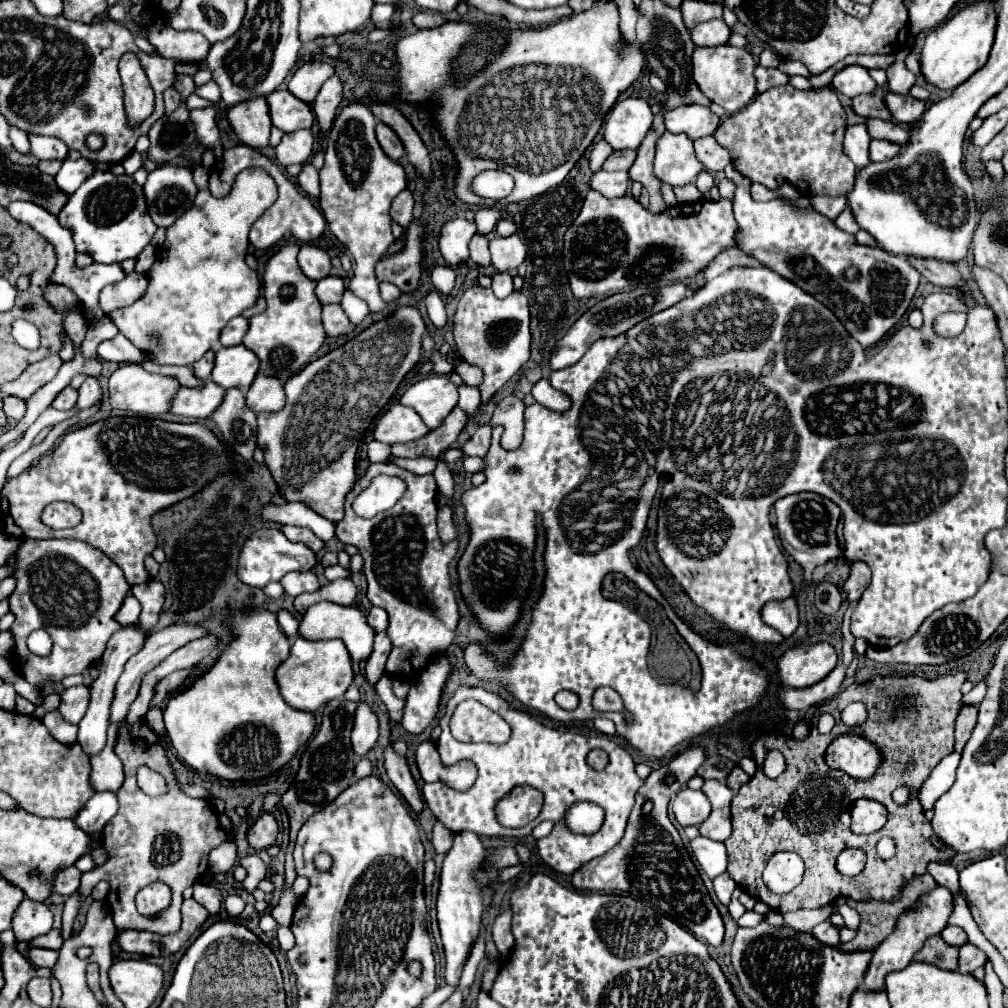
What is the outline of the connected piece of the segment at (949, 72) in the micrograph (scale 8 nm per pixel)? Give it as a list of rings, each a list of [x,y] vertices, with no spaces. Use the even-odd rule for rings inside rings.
[[[980,1],[956,13],[950,21],[946,21],[946,25],[934,29],[934,33],[928,33],[924,49],[920,53],[920,71],[924,81],[940,91],[952,91],[962,85],[970,75],[984,67],[990,47],[994,43],[994,27],[994,3]]]

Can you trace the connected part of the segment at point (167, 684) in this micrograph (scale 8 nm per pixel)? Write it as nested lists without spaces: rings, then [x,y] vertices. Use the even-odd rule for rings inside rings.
[[[188,667],[188,669],[182,669],[182,671],[174,671],[172,675],[164,677],[156,689],[154,689],[154,697],[150,701],[150,707],[162,707],[162,703],[176,691],[180,691],[184,687],[184,681],[192,675],[198,673],[198,667]]]

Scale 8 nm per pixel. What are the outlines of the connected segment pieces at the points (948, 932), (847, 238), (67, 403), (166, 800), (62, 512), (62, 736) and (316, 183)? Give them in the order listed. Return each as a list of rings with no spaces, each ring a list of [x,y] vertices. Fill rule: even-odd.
[[[946,927],[942,933],[942,939],[952,945],[952,947],[962,947],[964,943],[968,943],[968,937],[966,937],[966,931],[960,929],[960,927]]]
[[[732,165],[724,173],[738,185],[734,215],[738,225],[736,247],[740,251],[824,303],[864,347],[880,341],[902,319],[920,283],[920,273],[904,257],[880,247],[858,245],[854,235],[838,229],[834,221],[814,209],[796,211],[782,199],[758,203],[750,197],[750,179],[744,179]]]
[[[66,387],[58,393],[58,397],[54,399],[52,407],[54,409],[72,409],[76,405],[76,399],[78,399],[78,391],[72,389],[72,387]]]
[[[122,723],[116,755],[124,763],[124,783],[118,789],[120,809],[102,831],[102,847],[108,851],[108,859],[100,867],[82,875],[80,893],[82,897],[88,897],[98,881],[106,879],[110,883],[106,905],[112,913],[116,933],[126,929],[146,929],[162,935],[176,933],[180,929],[182,891],[208,871],[208,853],[216,845],[228,841],[228,833],[220,825],[220,819],[208,801],[190,799],[176,787],[176,775],[168,765],[164,747],[158,743],[158,735],[148,725],[138,723],[132,731],[128,731],[126,723]],[[140,765],[148,765],[152,771],[164,775],[168,787],[164,795],[148,797],[138,787],[136,771]],[[154,881],[162,881],[172,889],[172,903],[156,917],[144,917],[136,911],[134,897],[142,887]]]
[[[50,503],[48,509],[42,511],[42,521],[52,529],[68,529],[76,527],[82,521],[82,511],[72,503]]]
[[[58,711],[46,713],[42,723],[46,725],[46,729],[50,731],[50,735],[58,741],[58,743],[74,743],[76,741],[76,725],[64,723],[64,719],[60,719]]]
[[[306,163],[302,173],[298,175],[298,183],[300,187],[310,195],[310,197],[320,197],[320,177],[318,177],[318,171],[314,169],[312,163]]]

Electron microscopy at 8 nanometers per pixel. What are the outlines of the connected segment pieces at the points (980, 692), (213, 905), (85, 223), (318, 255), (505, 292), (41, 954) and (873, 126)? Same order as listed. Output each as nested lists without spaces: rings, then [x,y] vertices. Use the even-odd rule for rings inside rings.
[[[982,679],[980,683],[976,683],[976,687],[974,687],[968,695],[964,695],[964,697],[962,697],[962,703],[964,703],[964,705],[978,705],[978,703],[984,699],[986,689],[988,689],[986,679]]]
[[[194,883],[194,899],[204,905],[212,915],[220,911],[222,905],[222,893],[214,887],[214,885],[202,885],[202,883]]]
[[[112,171],[90,175],[72,193],[58,219],[72,233],[76,251],[92,255],[98,263],[122,263],[124,259],[138,257],[158,229],[148,215],[142,187],[130,175],[114,175]]]
[[[304,243],[300,247],[298,263],[300,263],[300,269],[304,271],[304,275],[310,277],[310,279],[314,279],[314,281],[320,281],[320,279],[328,277],[330,269],[332,269],[328,253],[322,247],[308,245],[308,243]]]
[[[494,273],[492,275],[492,291],[496,297],[508,297],[514,287],[512,287],[512,275],[510,273]]]
[[[30,949],[28,959],[36,965],[36,967],[48,967],[52,969],[58,961],[58,951],[52,949]]]
[[[868,119],[866,125],[868,125],[868,133],[870,133],[872,139],[886,139],[886,141],[892,141],[892,143],[898,143],[898,145],[908,143],[908,131],[894,121]]]

